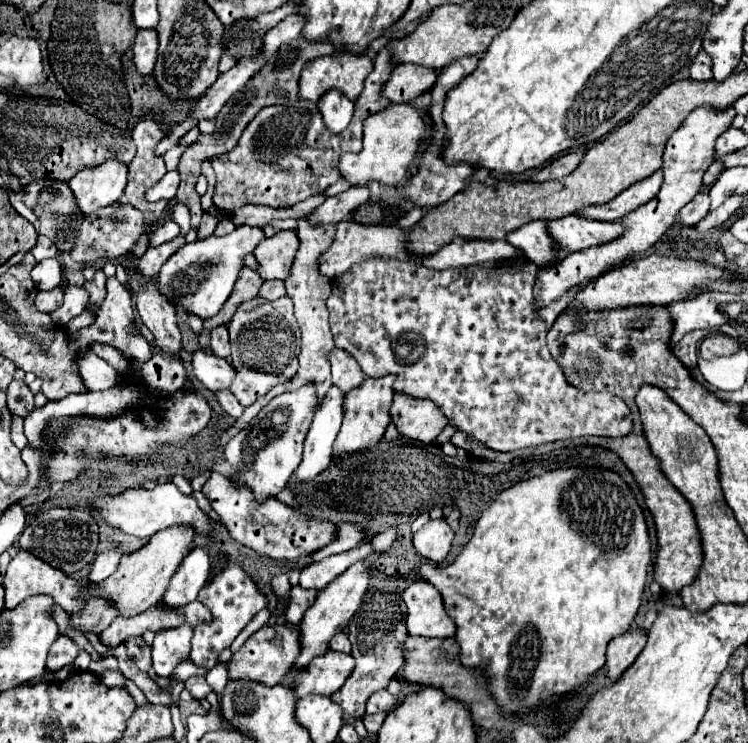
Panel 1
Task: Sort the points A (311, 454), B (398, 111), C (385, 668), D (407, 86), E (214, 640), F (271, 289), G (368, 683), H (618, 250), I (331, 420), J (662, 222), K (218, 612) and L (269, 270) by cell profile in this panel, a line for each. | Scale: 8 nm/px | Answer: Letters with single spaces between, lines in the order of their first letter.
A I
B
C G
D
E K
F
H J
L

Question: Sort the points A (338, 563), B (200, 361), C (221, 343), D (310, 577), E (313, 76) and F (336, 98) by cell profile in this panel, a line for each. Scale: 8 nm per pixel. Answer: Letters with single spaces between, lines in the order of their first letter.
A D
B
C
E
F

